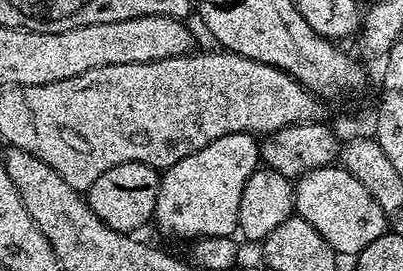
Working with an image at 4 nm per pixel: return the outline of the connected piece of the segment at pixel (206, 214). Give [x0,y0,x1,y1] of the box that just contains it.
[153,134,260,240]

